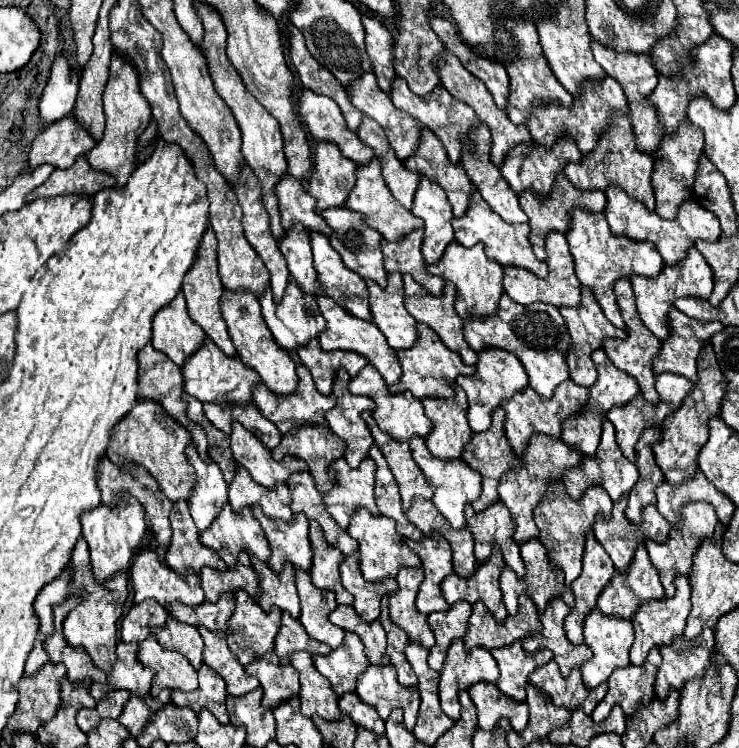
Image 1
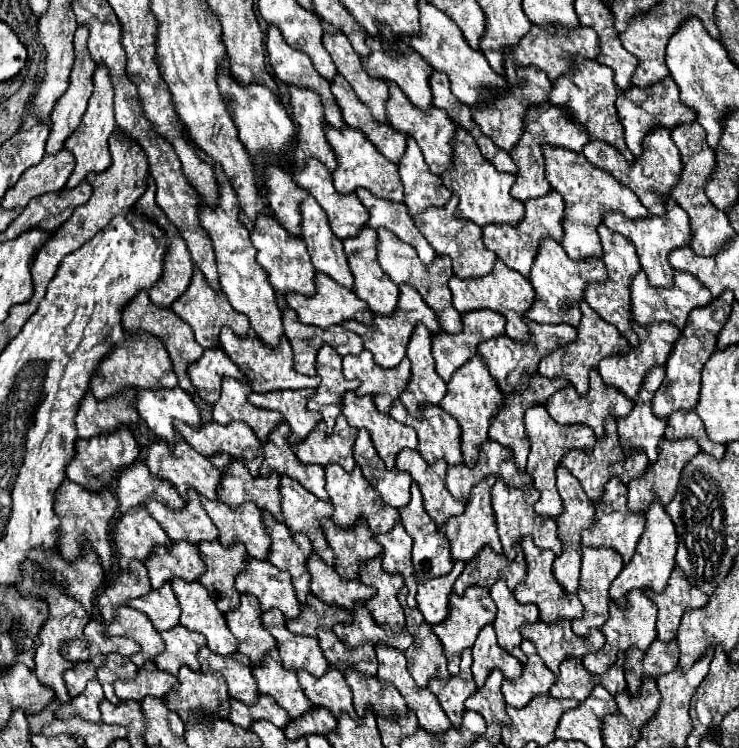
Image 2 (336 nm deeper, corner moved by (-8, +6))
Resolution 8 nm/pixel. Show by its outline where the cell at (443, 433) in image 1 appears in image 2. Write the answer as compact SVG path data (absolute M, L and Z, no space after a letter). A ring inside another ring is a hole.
M420 322L410 336L406 356L410 358L410 382L406 390L400 392L400 402L410 414L418 414L420 404L438 404L446 390L446 382L436 374L434 368L430 330Z

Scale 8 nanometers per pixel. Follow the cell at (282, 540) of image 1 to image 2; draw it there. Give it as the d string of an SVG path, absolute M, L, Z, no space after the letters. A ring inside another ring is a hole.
M230 460L230 464L222 470L222 480L216 494L228 506L240 506L240 502L252 500L256 506L268 510L276 520L282 520L278 482L280 474L276 472L270 472L266 478L254 478L240 460Z

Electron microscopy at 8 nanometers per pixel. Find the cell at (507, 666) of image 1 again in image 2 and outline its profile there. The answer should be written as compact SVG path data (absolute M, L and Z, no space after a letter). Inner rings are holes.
M498 580L492 586L490 594L498 606L496 622L494 622L498 642L506 652L514 654L524 664L526 654L520 650L520 642L522 642L520 626L526 622L538 620L538 606L536 604L518 604L504 580Z

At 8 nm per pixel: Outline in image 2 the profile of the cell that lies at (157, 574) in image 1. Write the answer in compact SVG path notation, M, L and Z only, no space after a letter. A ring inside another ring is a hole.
M142 506L130 508L130 512L116 520L112 530L112 546L118 552L118 564L122 570L128 568L132 558L148 558L154 544L170 544L170 538Z

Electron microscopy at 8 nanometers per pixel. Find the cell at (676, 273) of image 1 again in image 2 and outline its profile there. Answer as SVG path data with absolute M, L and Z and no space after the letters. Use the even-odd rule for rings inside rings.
M664 196L664 216L646 216L646 218L638 218L638 220L630 220L626 218L624 214L618 214L618 212L606 212L604 214L604 226L608 226L610 230L622 234L622 236L628 236L630 242L634 242L636 246L636 252L640 256L640 264L642 268L646 270L648 274L648 280L652 286L662 286L662 288L670 288L672 286L672 266L668 262L668 254L674 250L674 248L682 248L682 246L688 246L690 242L690 226L688 226L688 216L684 214L684 210L670 198L670 196Z

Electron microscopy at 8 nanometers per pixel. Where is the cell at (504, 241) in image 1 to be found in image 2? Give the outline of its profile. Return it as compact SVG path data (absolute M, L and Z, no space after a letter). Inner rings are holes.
M456 126L452 150L454 150L452 166L448 170L444 170L440 178L442 178L444 186L448 186L450 192L458 194L458 198L460 198L458 214L462 218L476 222L478 226L486 226L486 224L516 226L520 222L520 218L524 218L524 204L510 196L514 176L508 172L498 172L492 164L488 164L484 160L484 156L480 154L474 138L466 130L460 130L460 126Z

